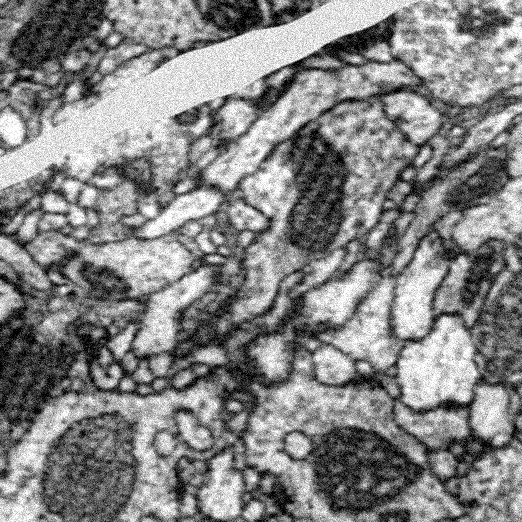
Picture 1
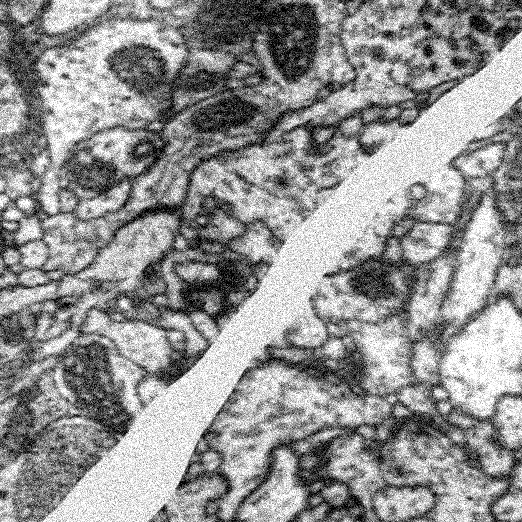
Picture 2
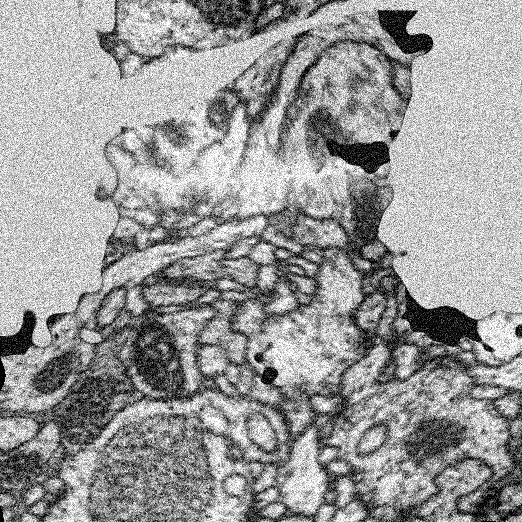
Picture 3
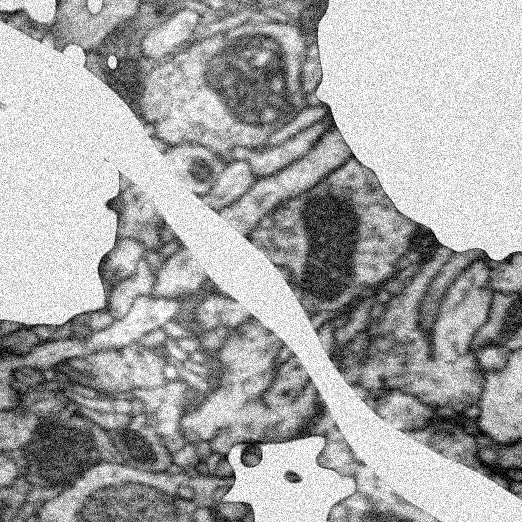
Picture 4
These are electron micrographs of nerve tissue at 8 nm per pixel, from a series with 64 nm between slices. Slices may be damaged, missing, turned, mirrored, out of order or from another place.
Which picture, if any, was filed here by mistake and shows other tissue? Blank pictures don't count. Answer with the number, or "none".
none

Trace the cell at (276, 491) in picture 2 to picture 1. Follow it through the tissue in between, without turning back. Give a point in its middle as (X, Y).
(219, 498)

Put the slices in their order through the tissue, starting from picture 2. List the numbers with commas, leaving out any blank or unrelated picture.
2, 3, 4, 1

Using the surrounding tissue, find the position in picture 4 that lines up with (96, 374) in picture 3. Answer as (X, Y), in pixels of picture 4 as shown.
(67, 425)

